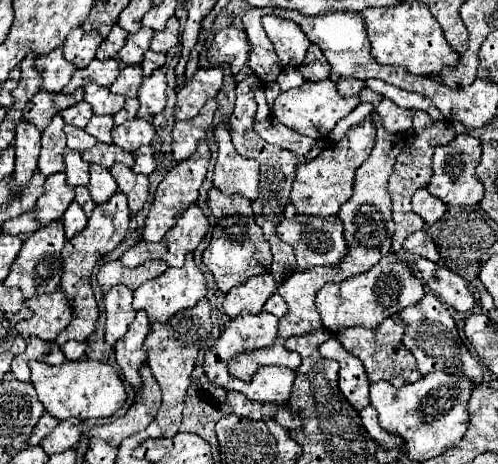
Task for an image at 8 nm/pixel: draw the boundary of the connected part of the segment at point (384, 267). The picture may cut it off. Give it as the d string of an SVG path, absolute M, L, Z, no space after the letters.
M391 252L383 256L371 270L357 274L355 278L347 278L339 284L325 284L317 294L315 306L321 314L323 326L337 334L349 326L365 326L375 330L385 318L399 314L401 308L415 306L423 296L425 290L419 278L415 278L413 272Z

